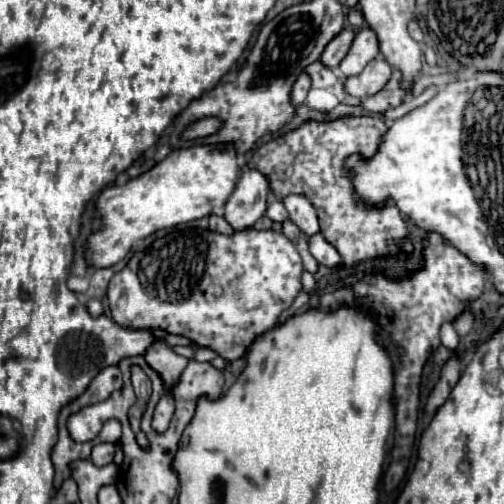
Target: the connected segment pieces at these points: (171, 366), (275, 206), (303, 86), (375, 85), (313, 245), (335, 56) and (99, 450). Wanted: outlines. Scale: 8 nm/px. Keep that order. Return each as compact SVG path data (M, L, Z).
M153 341L147 351L145 351L145 361L161 375L161 379L167 383L167 385L173 385L179 375L183 373L185 365L187 365L187 359L177 355L167 343L163 341Z
M273 199L273 201L269 201L269 205L267 205L267 213L265 213L269 219L273 219L273 221L285 221L289 215L285 213L285 205L281 203L281 201L277 201L277 199Z
M301 73L301 75L297 77L297 81L293 83L293 89L291 89L291 103L293 103L293 105L303 105L309 87L311 87L309 75L307 75L307 73Z
M377 57L359 75L345 77L343 89L345 89L345 93L349 93L353 97L365 99L365 97L371 97L377 91L381 91L385 87L385 83L389 81L389 77L391 77L391 65L385 59Z
M315 233L315 235L309 237L309 251L321 265L325 265L329 269L333 269L341 263L337 249L321 233Z
M351 29L341 31L341 33L325 47L325 51L323 51L323 55L321 55L321 63L327 65L329 69L335 69L335 67L345 59L345 55L347 55L351 43L353 43L353 37L355 37L355 33L353 33Z
M99 443L93 447L91 451L91 461L97 465L97 467L105 467L113 461L113 455L115 455L115 449L117 445L115 443Z

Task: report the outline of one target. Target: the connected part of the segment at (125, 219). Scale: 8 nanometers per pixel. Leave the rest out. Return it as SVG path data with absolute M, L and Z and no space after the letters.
M193 145L171 151L153 169L131 179L123 187L111 185L103 189L97 199L97 209L105 225L89 237L87 255L91 265L111 267L129 253L135 241L149 237L157 229L175 227L211 215L211 209L225 205L233 193L239 171L233 145Z

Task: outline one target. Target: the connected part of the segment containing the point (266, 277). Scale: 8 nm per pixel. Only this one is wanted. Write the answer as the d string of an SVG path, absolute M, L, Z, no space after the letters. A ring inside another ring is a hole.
M183 225L183 227L175 227L171 229L165 237L161 239L155 239L145 251L137 251L133 253L133 257L129 259L129 263L111 277L109 281L109 289L107 289L107 299L109 299L109 309L111 309L111 317L121 325L121 327L129 327L129 329L147 329L147 327L161 327L169 333L175 333L175 335L183 335L191 341L195 341L197 345L205 345L205 347L211 347L213 351L217 351L223 359L227 361L233 361L233 359L239 359L243 357L247 351L249 351L249 345L253 343L255 337L259 337L261 333L265 333L267 329L271 329L279 315L289 309L293 305L293 299L297 297L297 293L301 291L301 273L303 273L303 265L301 265L301 257L295 249L295 245L283 235L283 233L277 233L273 229L267 229L267 231L257 231L257 229L243 229L243 231L237 231L233 235L221 235L221 233L215 233L215 231L209 231L209 229L201 229L201 227L189 227L189 225Z

